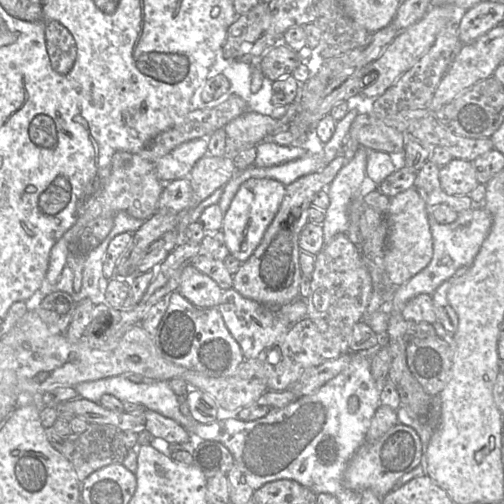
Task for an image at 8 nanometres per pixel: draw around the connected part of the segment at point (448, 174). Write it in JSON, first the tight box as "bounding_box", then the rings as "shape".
{"bounding_box":[439,159,478,195],"shape":[[[452,159],[440,168],[439,180],[448,195],[468,195],[478,185],[472,161]]]}

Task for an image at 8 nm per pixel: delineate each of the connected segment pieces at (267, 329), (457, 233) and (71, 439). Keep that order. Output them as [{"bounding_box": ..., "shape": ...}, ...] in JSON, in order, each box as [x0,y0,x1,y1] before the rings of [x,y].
[{"bounding_box":[217,287,293,359],"shape":[[[232,287],[222,292],[217,308],[229,332],[240,345],[245,359],[259,358],[266,349],[283,338],[293,326],[290,325],[284,314],[280,314],[283,306],[269,308],[254,300],[243,297]]]},{"bounding_box":[388,205,492,312],"shape":[[[482,205],[461,211],[457,219],[450,224],[440,224],[429,214],[429,225],[433,238],[433,257],[431,262],[422,271],[412,277],[405,284],[394,289],[388,307],[402,312],[406,304],[419,294],[432,295],[435,290],[455,272],[463,267],[469,267],[477,256],[481,245],[486,239],[491,226],[492,216]]]},{"bounding_box":[51,424,129,484],"shape":[[[89,424],[83,433],[72,433],[65,437],[62,443],[55,439],[55,441],[51,441],[51,445],[70,461],[79,482],[82,484],[94,471],[110,464],[122,464],[129,449],[121,439],[121,431],[112,425]]]}]

